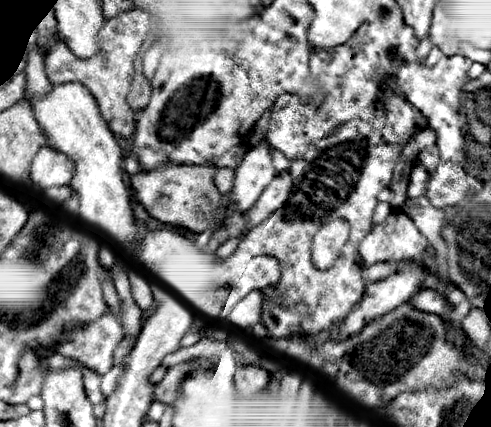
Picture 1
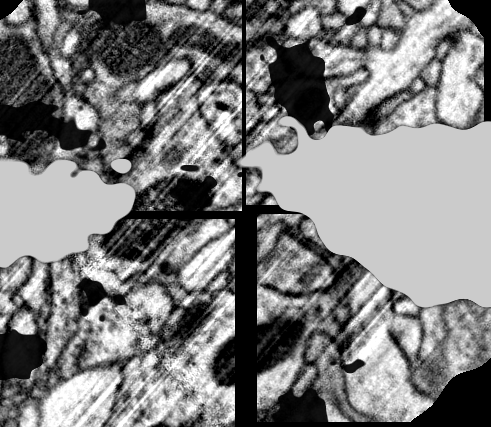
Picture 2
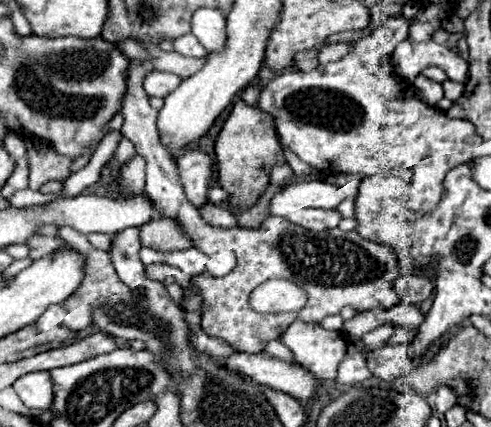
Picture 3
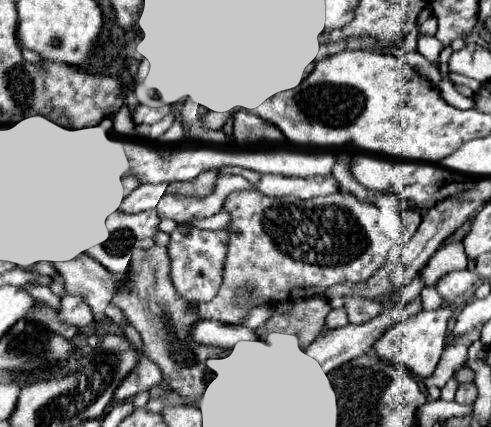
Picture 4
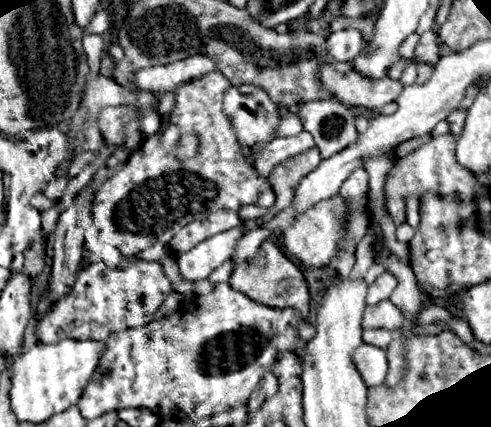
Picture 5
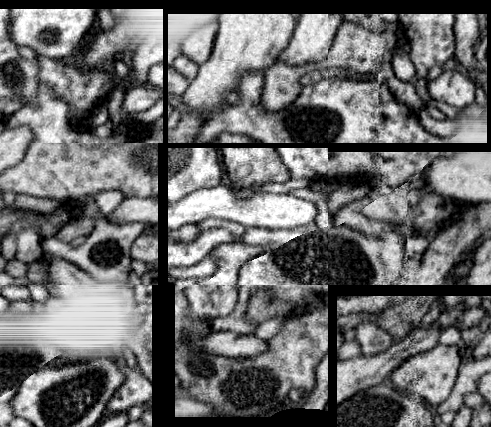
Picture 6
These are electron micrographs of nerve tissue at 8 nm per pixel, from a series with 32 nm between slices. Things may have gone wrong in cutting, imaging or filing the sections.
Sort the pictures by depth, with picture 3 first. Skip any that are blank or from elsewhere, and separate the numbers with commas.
3, 1, 5, 2, 4, 6

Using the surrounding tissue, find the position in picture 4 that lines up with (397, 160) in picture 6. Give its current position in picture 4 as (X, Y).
(416, 141)

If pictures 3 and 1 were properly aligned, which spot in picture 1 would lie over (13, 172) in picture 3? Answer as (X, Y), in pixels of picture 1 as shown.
(81, 379)

